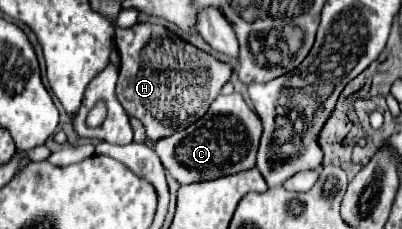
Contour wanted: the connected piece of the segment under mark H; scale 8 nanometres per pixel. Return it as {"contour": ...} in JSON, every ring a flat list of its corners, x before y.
{"contour":[[114,23,114,41,120,55,116,99,128,117,142,121,152,141,168,137,198,121,234,71,230,63,222,63,210,53,196,49,160,23,136,23,128,29,120,29]]}

